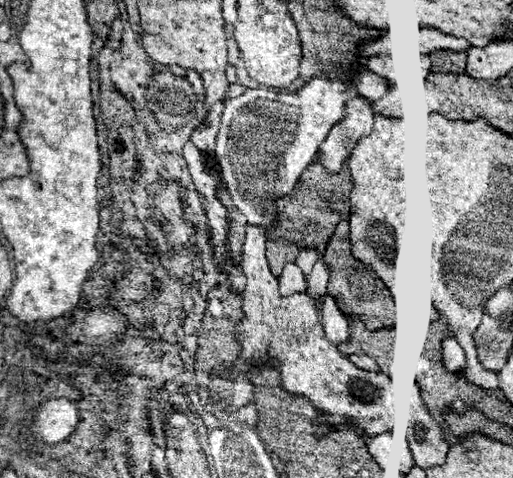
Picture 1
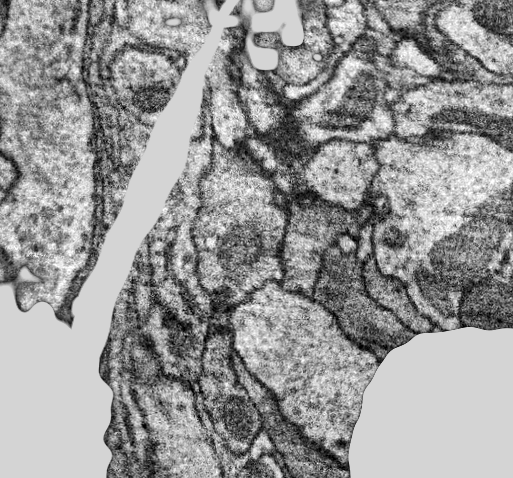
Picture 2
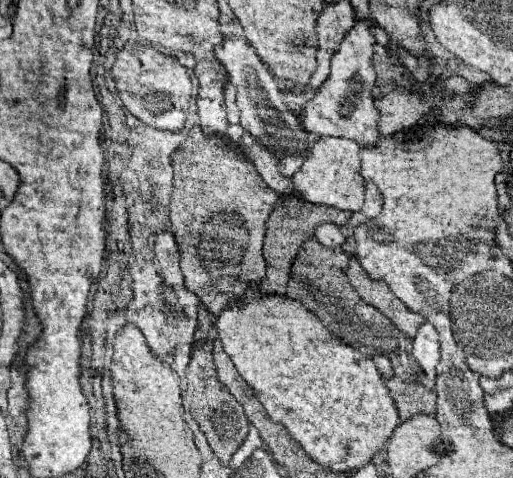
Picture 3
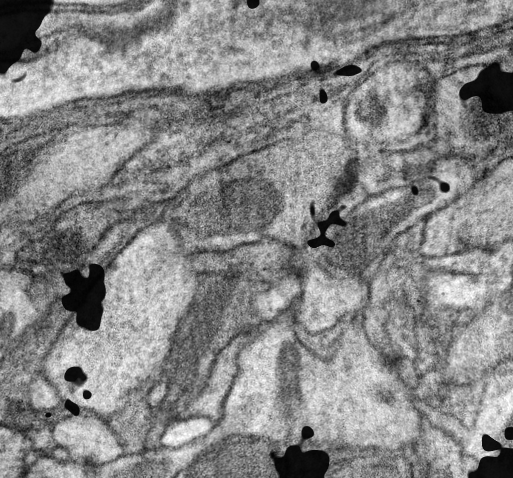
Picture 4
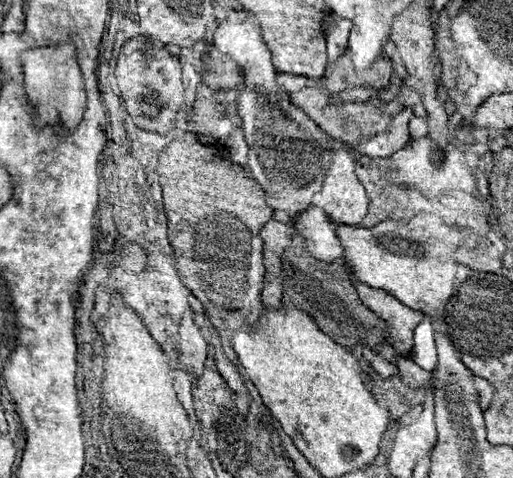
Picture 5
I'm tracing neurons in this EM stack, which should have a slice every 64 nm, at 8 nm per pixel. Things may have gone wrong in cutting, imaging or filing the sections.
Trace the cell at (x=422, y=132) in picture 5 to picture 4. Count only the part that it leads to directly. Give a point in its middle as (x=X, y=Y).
(x=409, y=375)

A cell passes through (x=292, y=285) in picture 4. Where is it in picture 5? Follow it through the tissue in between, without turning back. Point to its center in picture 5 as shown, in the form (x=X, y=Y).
(x=313, y=226)

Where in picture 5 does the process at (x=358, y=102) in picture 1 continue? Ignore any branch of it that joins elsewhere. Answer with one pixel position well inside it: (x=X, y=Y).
(x=344, y=200)

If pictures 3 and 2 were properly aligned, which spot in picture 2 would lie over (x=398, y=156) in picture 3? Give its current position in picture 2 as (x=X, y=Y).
(x=409, y=160)

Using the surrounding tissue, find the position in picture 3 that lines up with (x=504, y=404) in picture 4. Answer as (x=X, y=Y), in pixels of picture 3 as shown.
(x=469, y=37)

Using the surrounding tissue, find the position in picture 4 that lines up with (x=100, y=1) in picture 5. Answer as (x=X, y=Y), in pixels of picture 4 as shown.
(x=455, y=27)

